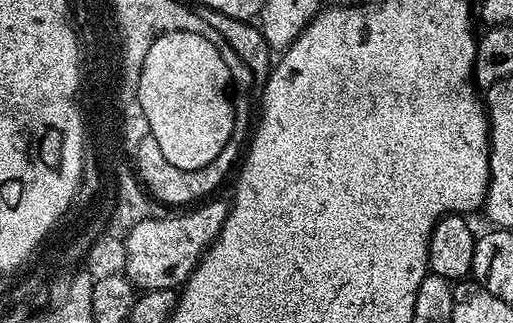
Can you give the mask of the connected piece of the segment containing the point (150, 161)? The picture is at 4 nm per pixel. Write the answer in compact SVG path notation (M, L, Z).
M241 127L234 128L231 139L223 147L223 151L219 151L219 155L215 155L215 159L211 159L211 163L207 163L207 167L199 167L195 171L183 171L179 167L171 167L171 163L167 163L167 159L163 157L163 151L159 151L159 143L155 143L155 140L145 140L140 147L140 158L135 162L135 173L144 192L154 202L162 201L165 205L189 207L194 203L201 203L212 198L216 194L213 192L225 180L227 180L226 182L230 180L231 174L238 168L239 158L242 156L246 141L247 133L244 133Z

